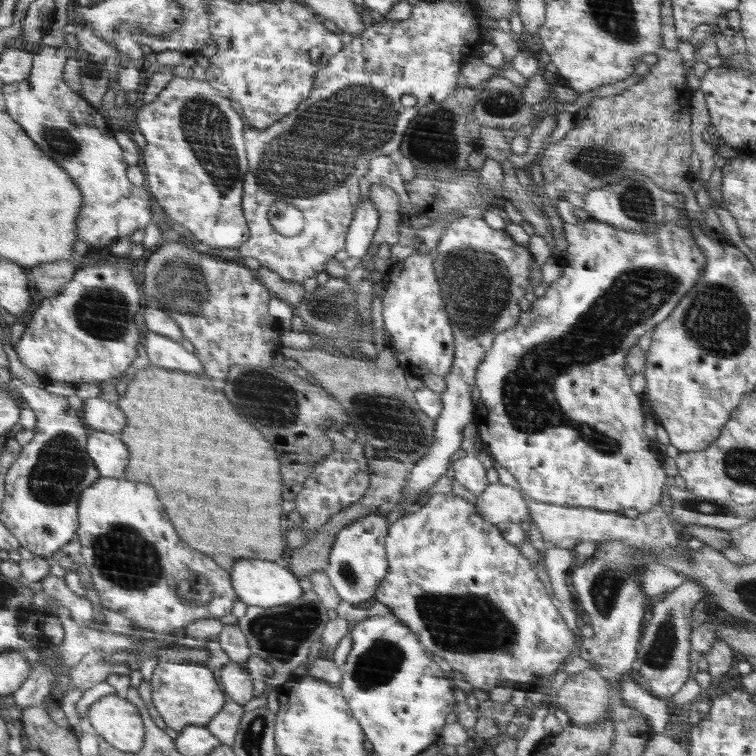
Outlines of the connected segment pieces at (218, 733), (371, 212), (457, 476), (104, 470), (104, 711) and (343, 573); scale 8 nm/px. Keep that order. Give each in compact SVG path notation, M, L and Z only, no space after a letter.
M234 701L227 702L220 714L208 725L205 725L205 727L220 740L221 744L232 746L234 739L236 739L236 733L242 717L249 707L245 707Z
M370 197L362 199L356 209L355 220L351 222L348 232L347 244L344 250L349 256L362 257L366 254L370 243L379 228L380 213Z
M474 455L458 458L452 464L452 470L454 470L454 481L456 480L477 498L489 485L484 466Z
M93 430L88 451L103 477L122 478L126 474L130 464L130 450L122 440L122 434Z
M121 694L102 698L90 707L89 718L98 734L124 752L140 752L144 726L139 707Z
M378 512L368 513L338 532L324 572L341 599L356 605L374 596L380 581L387 577L387 552L384 552L384 540L387 540L387 537L388 520L384 516L378 516Z

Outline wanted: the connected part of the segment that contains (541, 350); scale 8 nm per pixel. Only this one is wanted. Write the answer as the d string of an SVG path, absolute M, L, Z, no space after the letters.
M684 208L679 209L681 218L676 221L664 220L664 224L658 225L655 232L643 234L643 232L627 232L610 225L610 223L588 219L578 225L563 223L564 238L568 242L567 254L562 261L562 274L551 282L544 296L532 302L530 310L524 312L524 316L512 329L504 330L495 338L492 348L487 352L482 363L476 371L475 385L480 390L480 402L482 406L476 408L476 414L483 421L473 422L477 430L477 442L495 462L505 468L518 482L519 491L527 495L531 500L540 503L556 504L559 506L590 508L612 513L620 513L626 508L634 508L639 513L652 511L659 503L662 496L662 488L668 482L668 476L664 474L664 468L658 460L658 452L652 448L650 438L644 434L644 416L640 408L638 396L630 390L630 378L622 372L624 370L624 354L612 354L614 350L626 350L636 340L658 326L662 321L666 321L674 309L683 300L688 290L699 282L700 276L707 266L707 255L700 249L700 244L696 242L696 235L692 236L688 228L686 216L682 216Z

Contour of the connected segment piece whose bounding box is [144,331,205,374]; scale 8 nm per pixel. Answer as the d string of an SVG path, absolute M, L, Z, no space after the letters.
M152 331L146 332L145 339L144 348L152 365L192 374L205 372L196 353L186 351L179 341Z

